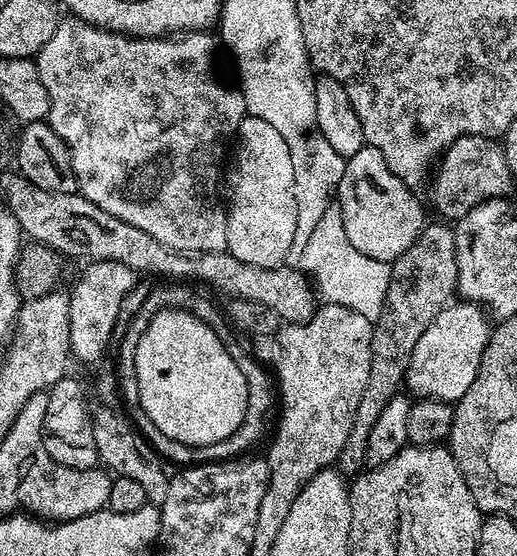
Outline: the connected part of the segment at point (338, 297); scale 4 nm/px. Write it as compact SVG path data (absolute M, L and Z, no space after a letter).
M340 202L329 203L327 209L323 211L315 229L307 237L307 244L300 253L297 265L312 281L318 296L324 302L351 308L372 323L382 315L387 288L390 285L391 265L367 257L365 253L359 253L359 249L351 245L346 230L343 229Z

